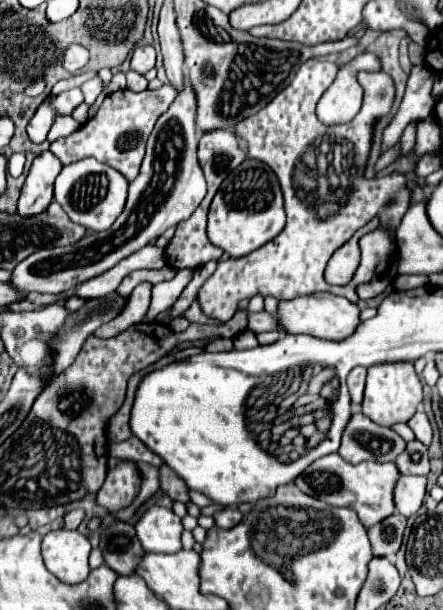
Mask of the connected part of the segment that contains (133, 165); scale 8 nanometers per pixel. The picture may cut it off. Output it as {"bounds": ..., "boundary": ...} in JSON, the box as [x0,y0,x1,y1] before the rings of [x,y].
{"bounds":[51,85,177,181],"boundary":[[[163,85],[159,91],[129,91],[121,89],[111,95],[107,95],[97,111],[97,115],[87,121],[81,129],[77,129],[73,135],[57,139],[51,143],[51,153],[63,163],[75,163],[85,157],[95,157],[101,163],[111,165],[113,169],[121,171],[127,181],[133,181],[139,173],[141,159],[145,155],[145,143],[153,131],[155,121],[169,109],[173,99],[177,97],[177,91],[171,85]]]}

